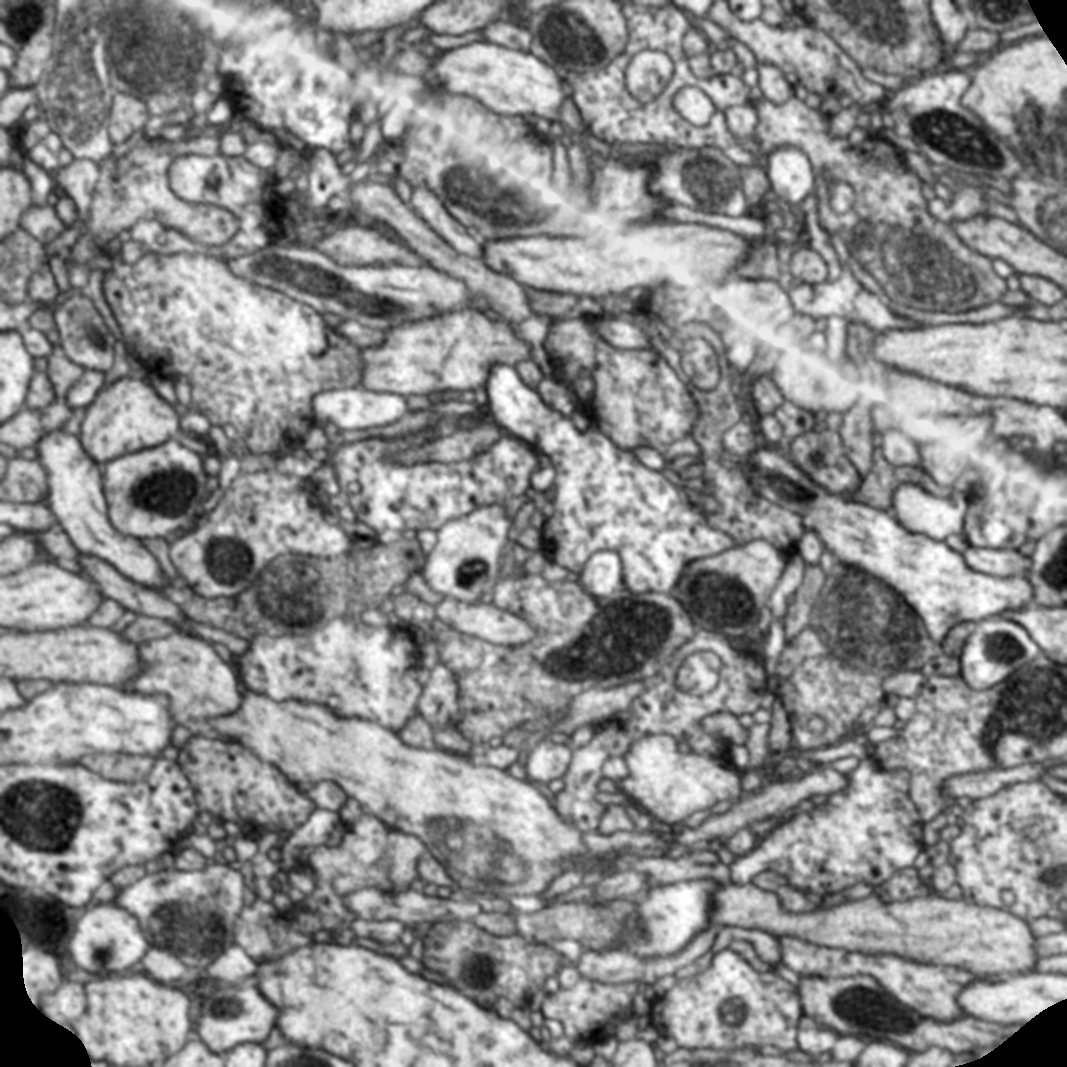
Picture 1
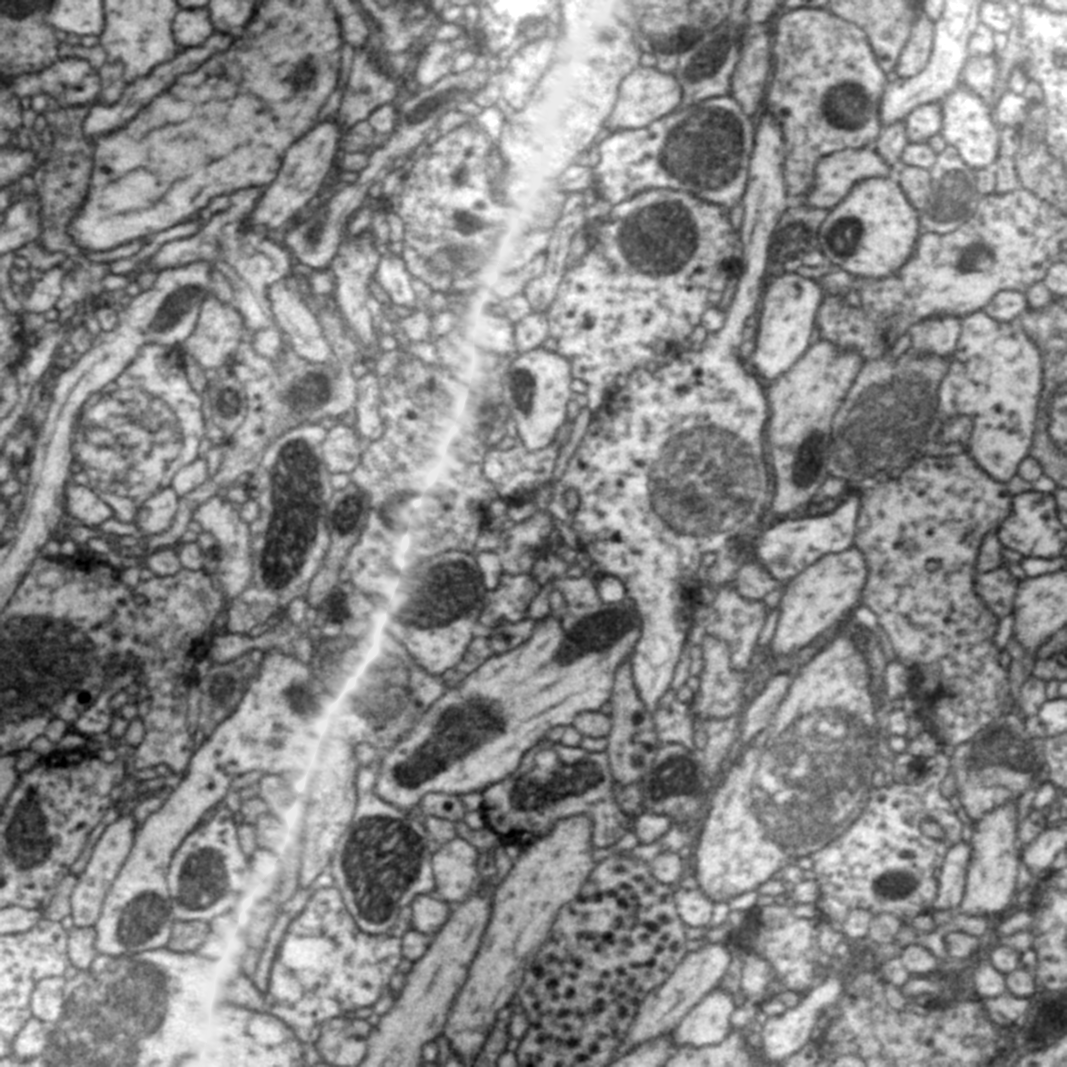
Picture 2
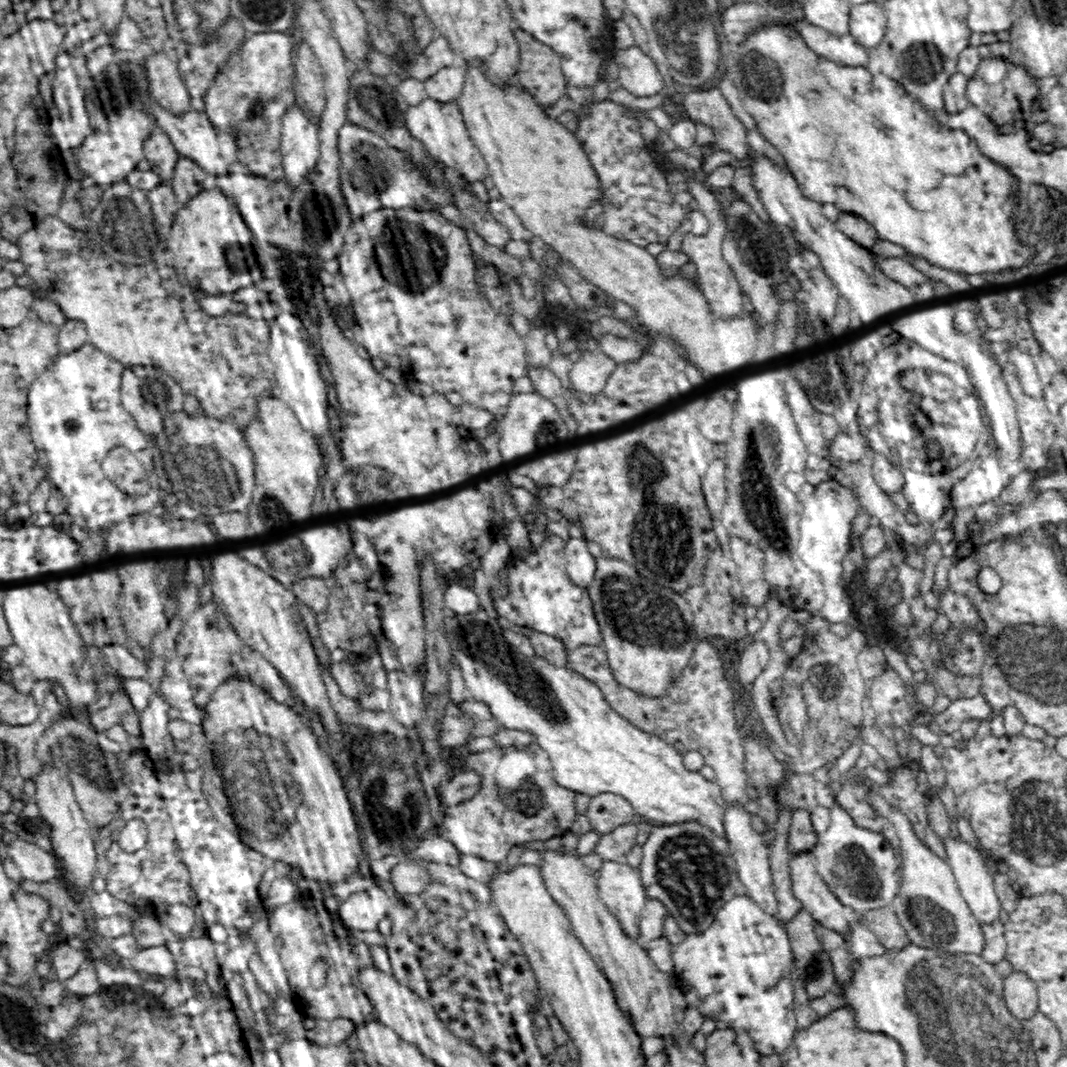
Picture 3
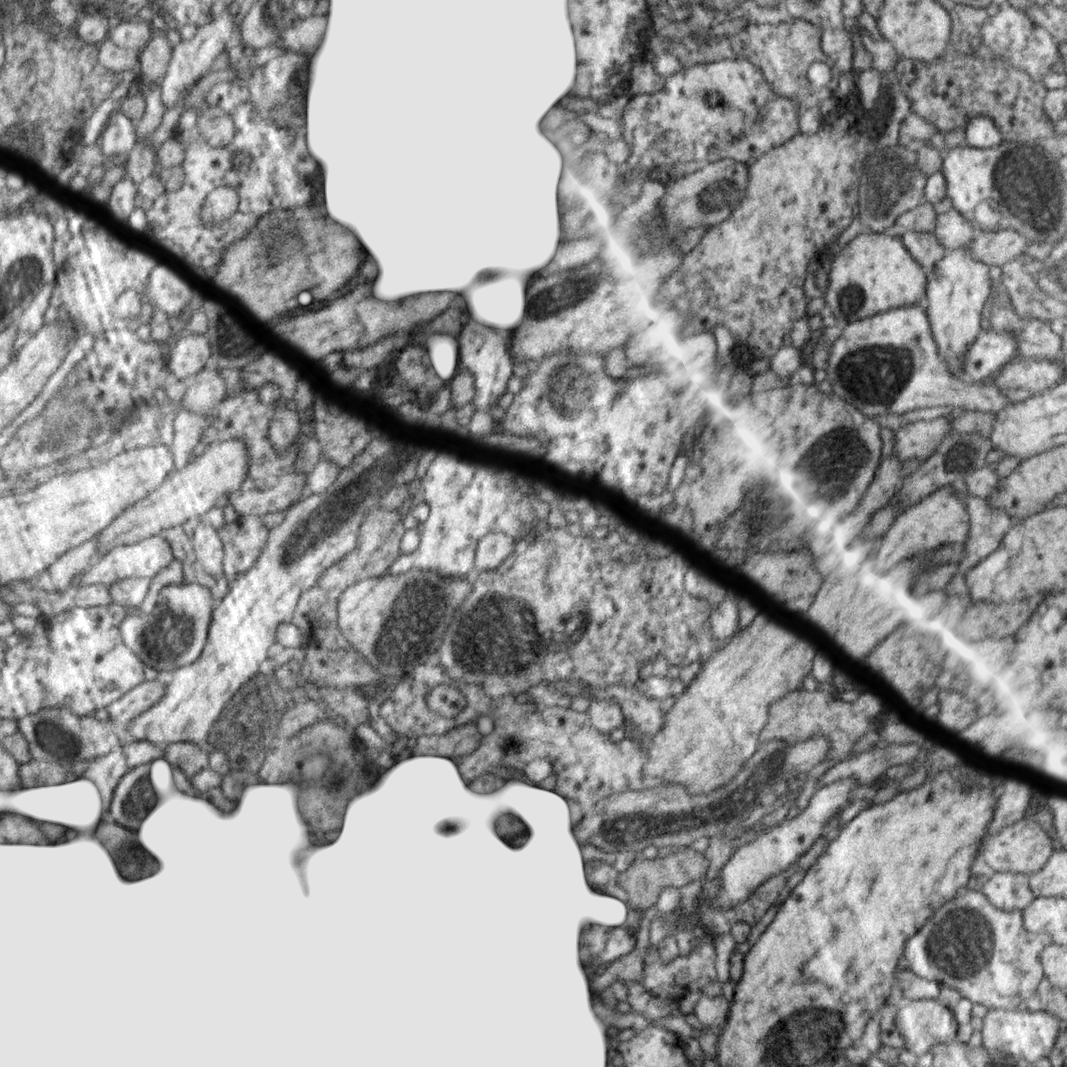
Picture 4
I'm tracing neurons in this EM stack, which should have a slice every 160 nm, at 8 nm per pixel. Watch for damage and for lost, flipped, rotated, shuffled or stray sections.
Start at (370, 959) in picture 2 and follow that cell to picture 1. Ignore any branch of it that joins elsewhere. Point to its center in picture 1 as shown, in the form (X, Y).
(997, 516)

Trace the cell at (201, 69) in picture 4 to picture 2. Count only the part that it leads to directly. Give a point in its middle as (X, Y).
(1041, 853)

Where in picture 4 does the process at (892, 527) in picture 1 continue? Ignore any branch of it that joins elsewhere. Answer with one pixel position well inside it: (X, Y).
(314, 532)

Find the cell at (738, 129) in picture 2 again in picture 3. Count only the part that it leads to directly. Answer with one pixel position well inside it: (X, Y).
(374, 176)

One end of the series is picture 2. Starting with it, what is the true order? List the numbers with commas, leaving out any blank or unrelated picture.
2, 3, 4, 1

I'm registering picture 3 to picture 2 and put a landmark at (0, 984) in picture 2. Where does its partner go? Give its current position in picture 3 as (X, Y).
(1062, 971)

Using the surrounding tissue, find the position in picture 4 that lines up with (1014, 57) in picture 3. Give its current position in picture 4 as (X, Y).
(957, 1045)

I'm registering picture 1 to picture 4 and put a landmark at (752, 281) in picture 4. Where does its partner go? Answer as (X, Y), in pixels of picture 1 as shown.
(237, 365)

